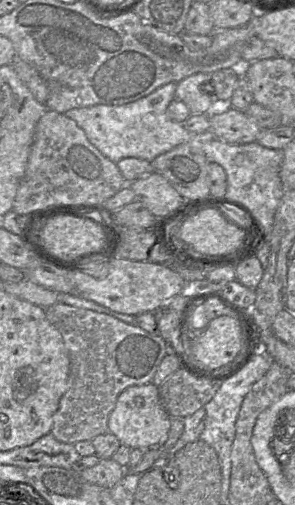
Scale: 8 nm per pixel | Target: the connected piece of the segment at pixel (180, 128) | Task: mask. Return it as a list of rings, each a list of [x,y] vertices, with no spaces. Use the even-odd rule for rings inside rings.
[[[177,83],[165,84],[137,101],[123,105],[98,104],[74,108],[64,113],[85,132],[88,140],[108,159],[118,163],[125,158],[144,159],[152,162],[180,144],[188,142],[193,135],[181,123],[167,116],[169,104],[175,100]]]

